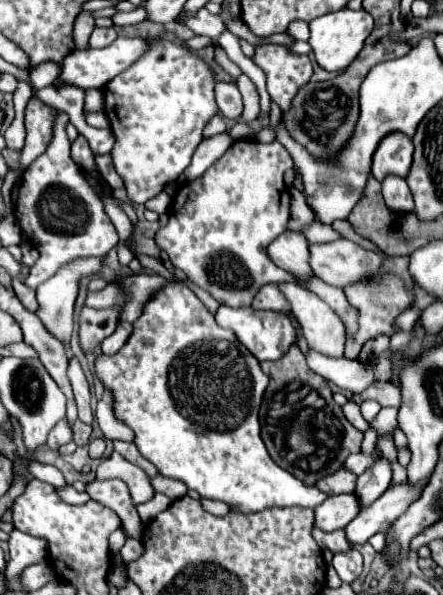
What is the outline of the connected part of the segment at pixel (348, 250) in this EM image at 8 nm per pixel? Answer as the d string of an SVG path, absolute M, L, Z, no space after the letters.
M347 238L327 244L311 244L311 268L317 278L331 286L351 286L371 280L383 266L379 252L367 250Z

